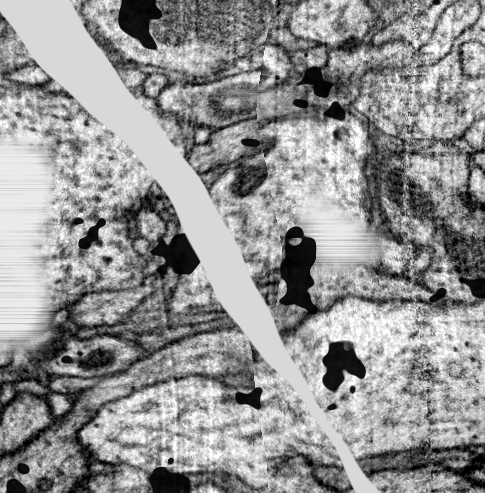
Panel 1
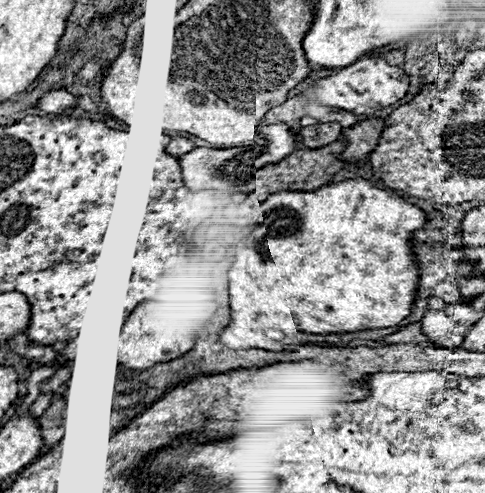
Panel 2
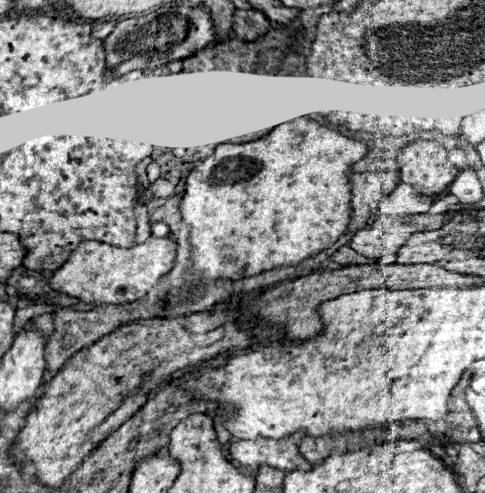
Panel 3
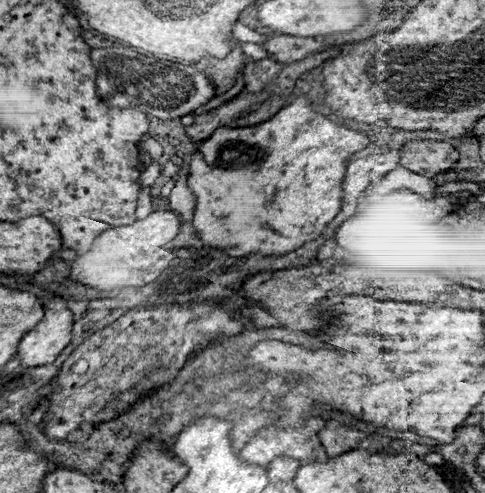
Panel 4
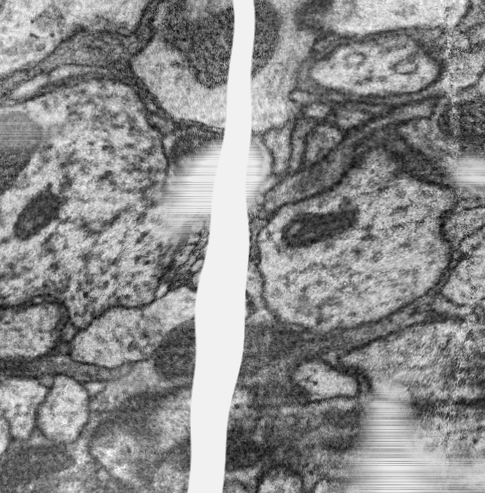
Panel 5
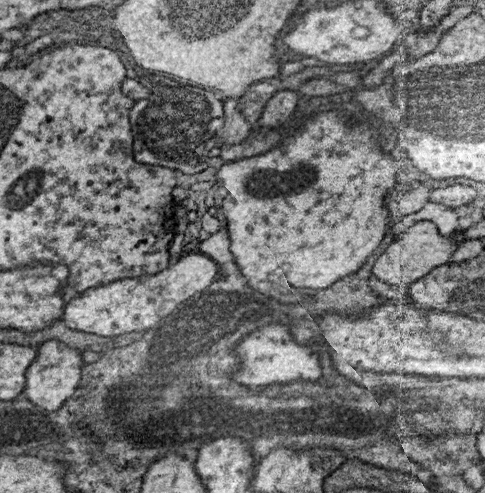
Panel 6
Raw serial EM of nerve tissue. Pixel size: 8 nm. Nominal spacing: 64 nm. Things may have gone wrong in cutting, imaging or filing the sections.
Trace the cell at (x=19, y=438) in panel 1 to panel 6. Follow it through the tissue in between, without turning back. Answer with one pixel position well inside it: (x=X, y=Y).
(x=54, y=379)

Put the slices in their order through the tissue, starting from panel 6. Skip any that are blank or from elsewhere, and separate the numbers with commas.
6, 5, 4, 3, 2, 1

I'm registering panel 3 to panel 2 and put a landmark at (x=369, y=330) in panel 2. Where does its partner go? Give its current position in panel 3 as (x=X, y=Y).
(x=310, y=252)

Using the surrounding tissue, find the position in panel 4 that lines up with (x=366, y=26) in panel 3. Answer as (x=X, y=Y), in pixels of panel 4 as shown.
(x=377, y=50)

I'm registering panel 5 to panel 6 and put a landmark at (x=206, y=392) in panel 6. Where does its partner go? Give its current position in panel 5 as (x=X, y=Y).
(x=261, y=416)

